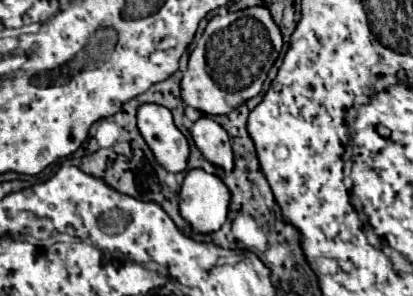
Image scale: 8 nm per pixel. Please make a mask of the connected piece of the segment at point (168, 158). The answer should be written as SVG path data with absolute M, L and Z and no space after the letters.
M142 104L136 118L138 130L156 160L168 172L184 172L188 160L188 140L176 128L170 110L160 104Z

